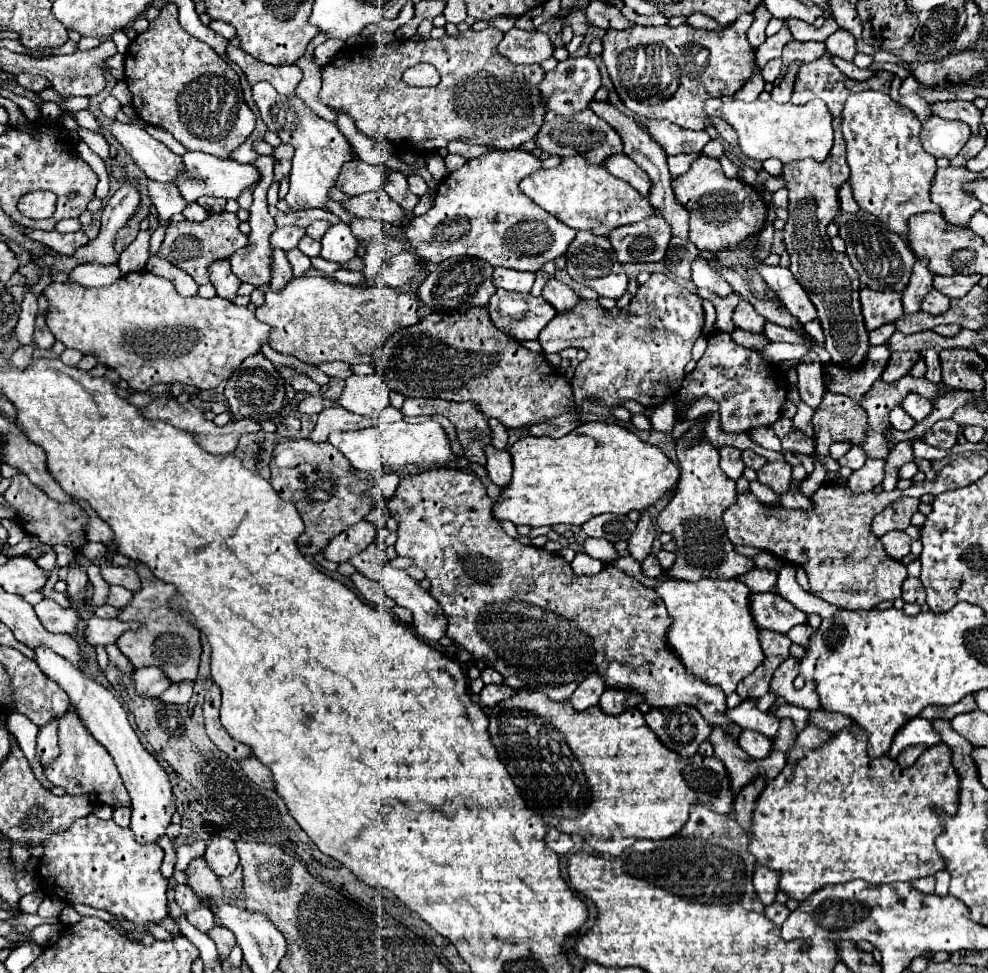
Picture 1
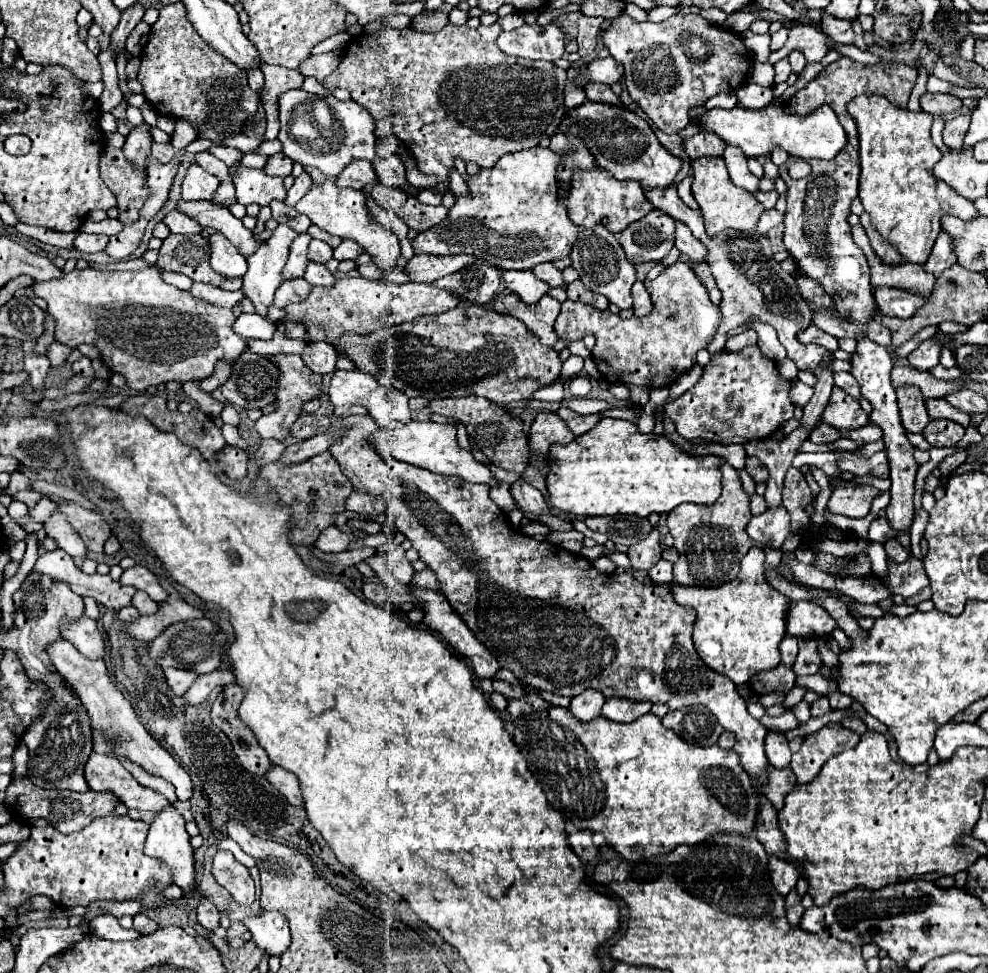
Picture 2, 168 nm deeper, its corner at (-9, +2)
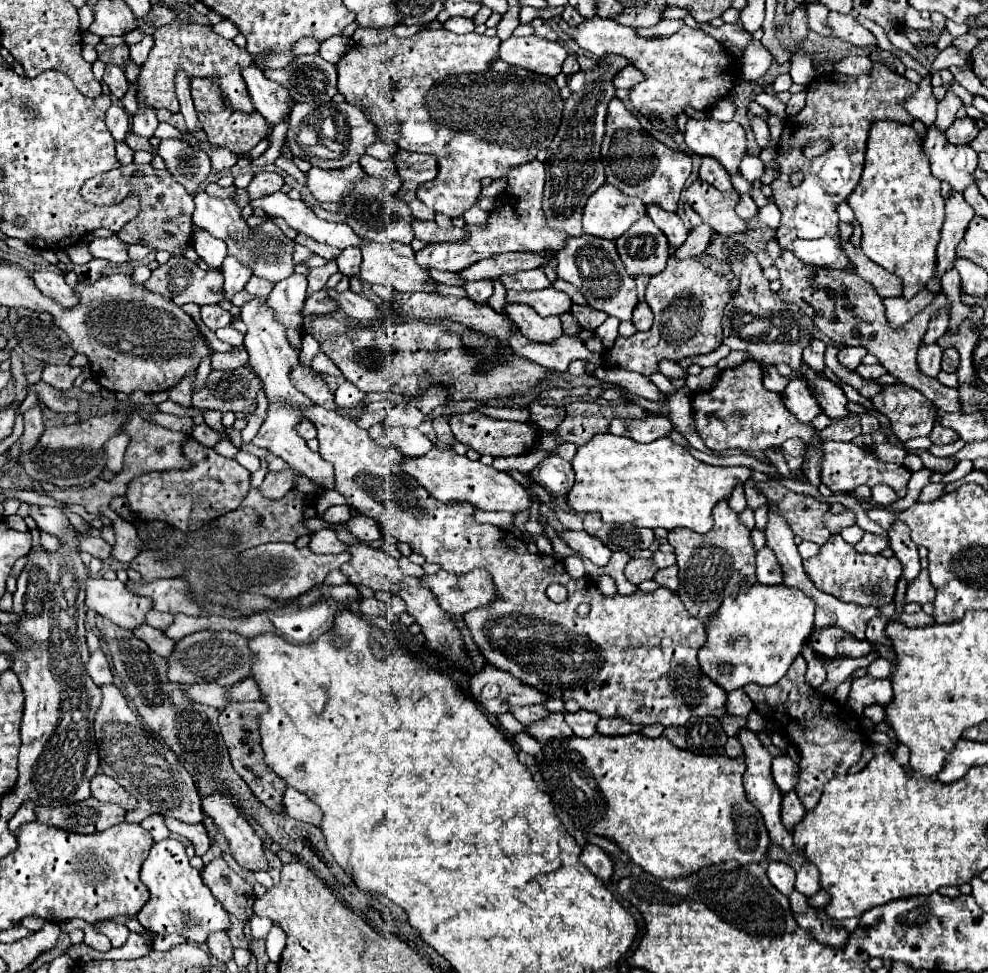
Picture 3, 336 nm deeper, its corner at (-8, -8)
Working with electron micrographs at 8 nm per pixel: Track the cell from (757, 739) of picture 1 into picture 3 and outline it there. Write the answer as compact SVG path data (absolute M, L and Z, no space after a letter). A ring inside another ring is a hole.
M779 755L779 757L773 757L773 779L777 783L777 787L781 789L781 793L785 791L791 791L797 783L797 763L793 763L789 759L789 755Z

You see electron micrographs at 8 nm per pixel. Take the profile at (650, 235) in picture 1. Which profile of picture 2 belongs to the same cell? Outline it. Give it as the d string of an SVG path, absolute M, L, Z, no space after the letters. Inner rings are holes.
M652 209L650 215L642 217L642 221L636 221L634 225L630 225L630 229L624 229L618 235L618 241L620 241L620 245L622 245L622 249L624 249L630 263L660 261L674 247L674 219L668 217L666 213L658 211L658 209Z

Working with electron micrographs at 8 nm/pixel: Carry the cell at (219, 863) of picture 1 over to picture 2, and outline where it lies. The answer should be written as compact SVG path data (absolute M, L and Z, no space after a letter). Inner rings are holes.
M218 851L214 855L212 865L214 879L234 897L240 905L252 905L254 903L254 881L250 877L250 871L234 859L230 851Z

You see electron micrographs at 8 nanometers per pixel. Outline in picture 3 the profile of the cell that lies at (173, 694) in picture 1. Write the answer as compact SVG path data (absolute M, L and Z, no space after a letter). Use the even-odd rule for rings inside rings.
M247 677L247 679L231 685L227 691L227 697L229 697L229 701L255 701L255 699L261 699L261 693L257 691L257 685L253 683L253 679Z

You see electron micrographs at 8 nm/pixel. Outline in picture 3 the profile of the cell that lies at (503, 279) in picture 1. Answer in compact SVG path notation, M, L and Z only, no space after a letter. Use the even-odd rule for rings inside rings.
M547 287L547 289L541 289L541 291L507 291L505 301L529 305L541 317L561 315L561 313L569 311L569 307L571 307L571 299L565 293L561 293L553 287Z

